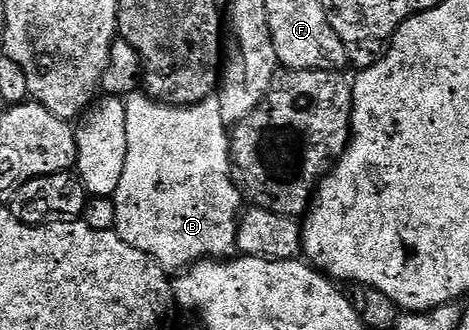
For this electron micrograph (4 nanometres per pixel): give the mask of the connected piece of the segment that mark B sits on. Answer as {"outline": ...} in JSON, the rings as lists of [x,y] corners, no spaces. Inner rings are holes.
{"outline":[[[136,90],[125,101],[127,153],[120,184],[113,195],[114,231],[125,242],[142,252],[148,252],[171,270],[183,270],[208,258],[230,257],[237,248],[235,232],[239,229],[239,218],[245,201],[238,186],[231,181],[231,139],[229,128],[223,125],[225,117],[218,99],[206,98],[196,104],[176,106]]]}

